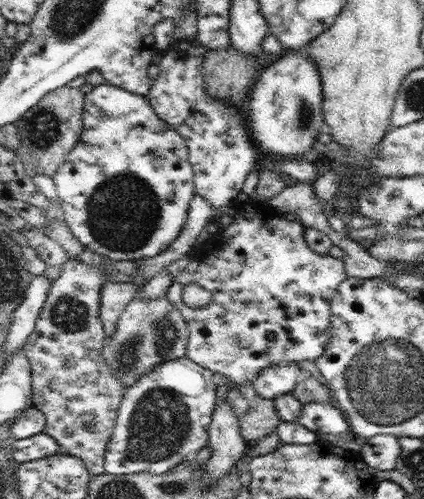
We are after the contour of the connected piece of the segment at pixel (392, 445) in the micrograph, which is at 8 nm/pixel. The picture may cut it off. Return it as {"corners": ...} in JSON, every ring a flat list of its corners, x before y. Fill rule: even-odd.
{"corners":[[378,434,368,438,360,449,363,461,379,470,391,470,396,466,396,460,401,454,399,437,388,434]]}

